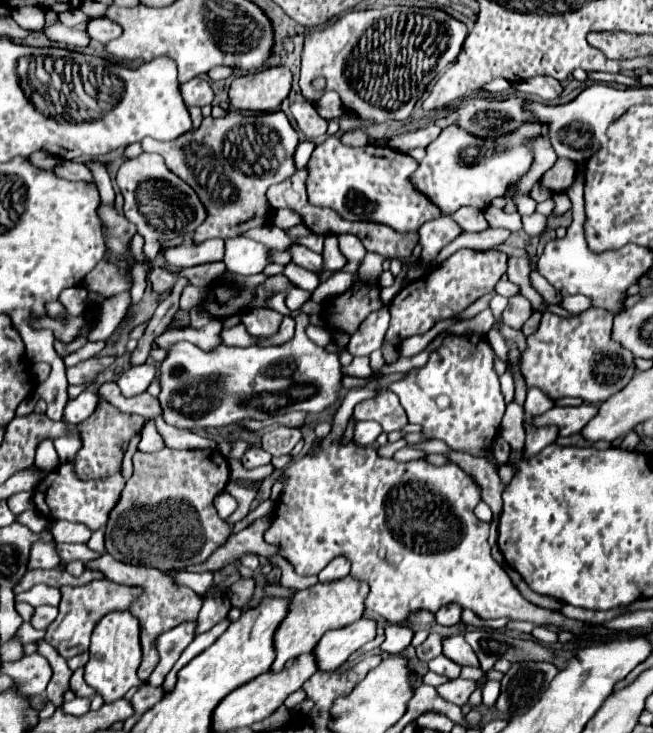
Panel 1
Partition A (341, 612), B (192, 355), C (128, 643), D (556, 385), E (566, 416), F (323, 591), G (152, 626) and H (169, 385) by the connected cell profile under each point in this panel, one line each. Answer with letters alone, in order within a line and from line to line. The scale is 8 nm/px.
A F
B H
C
D
E
G

